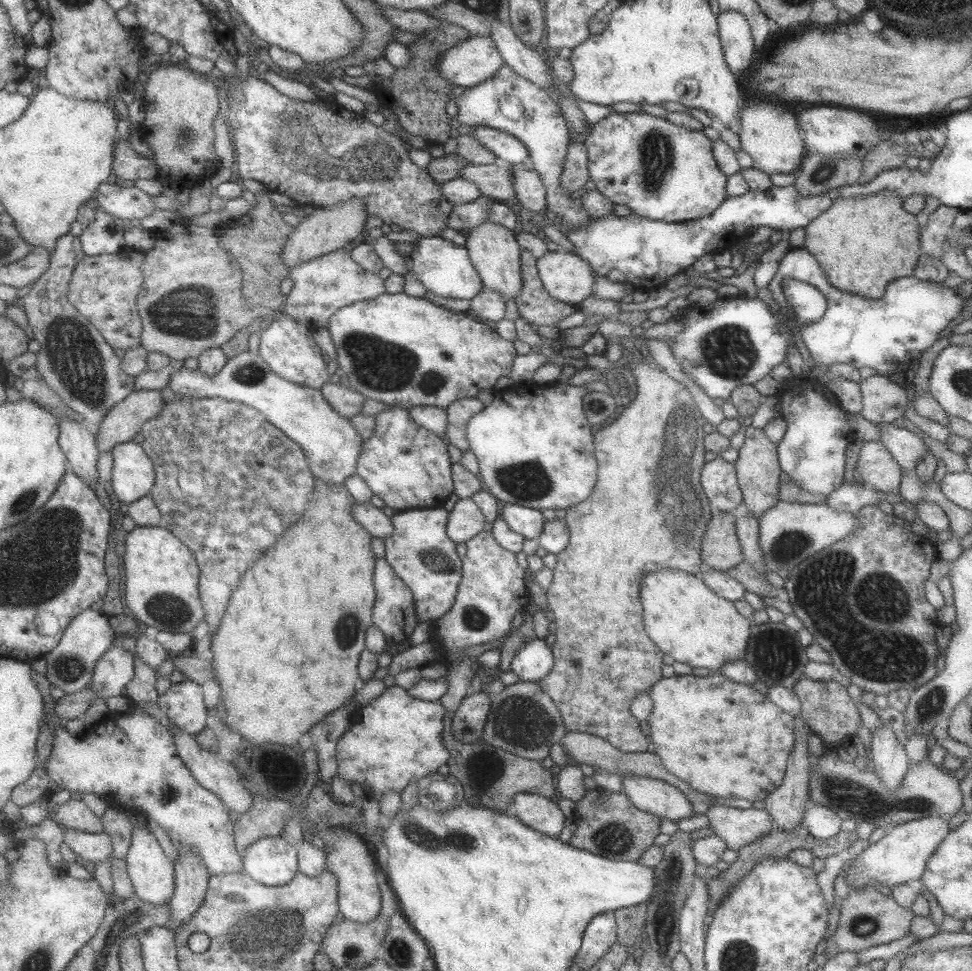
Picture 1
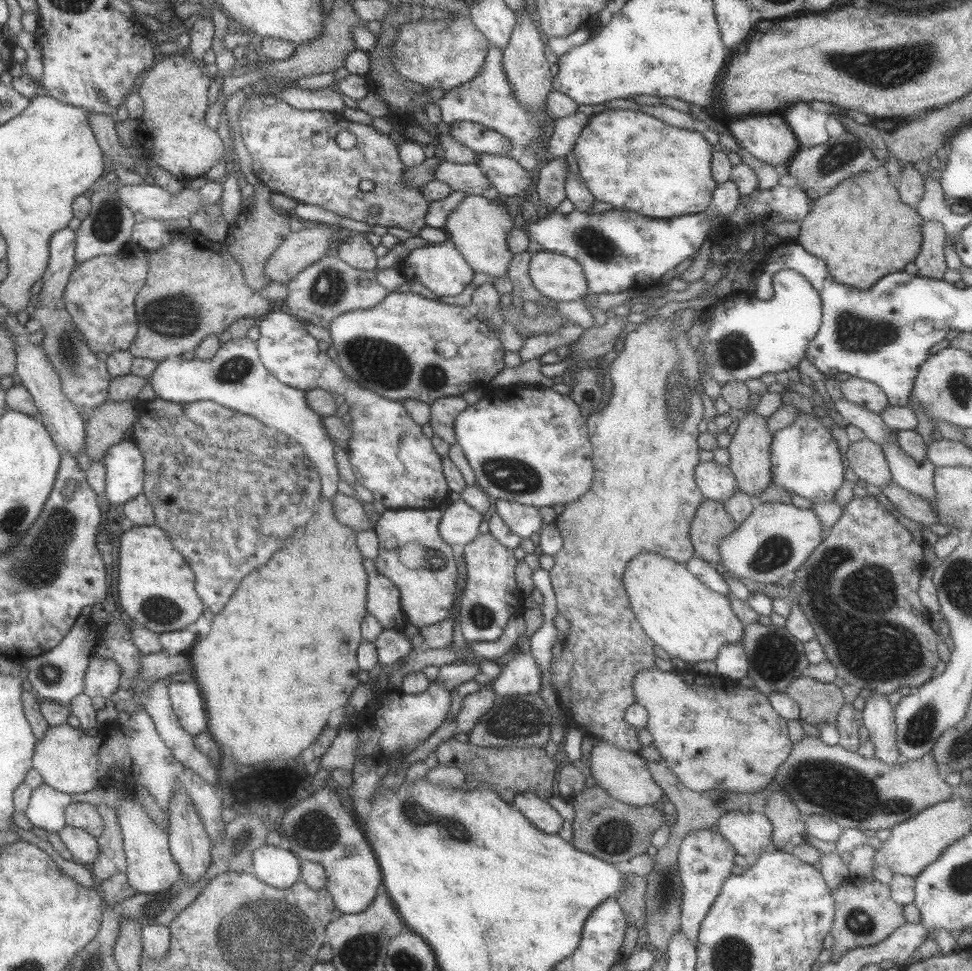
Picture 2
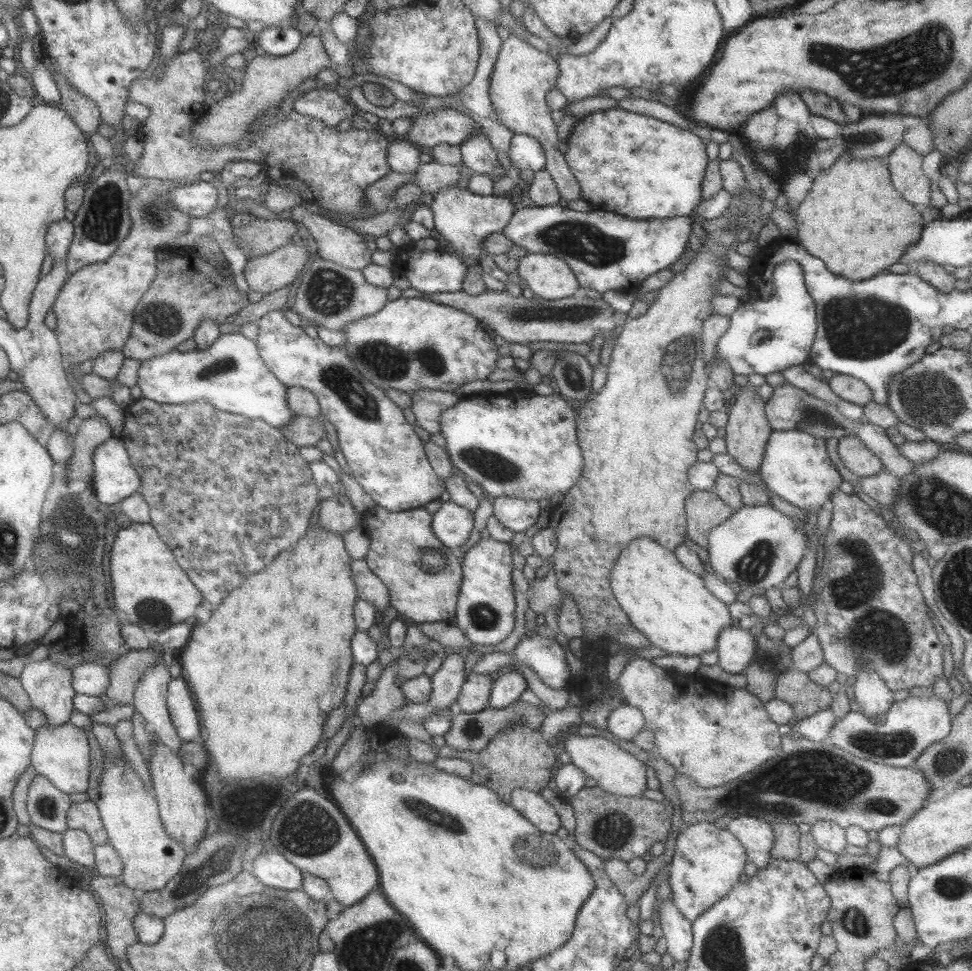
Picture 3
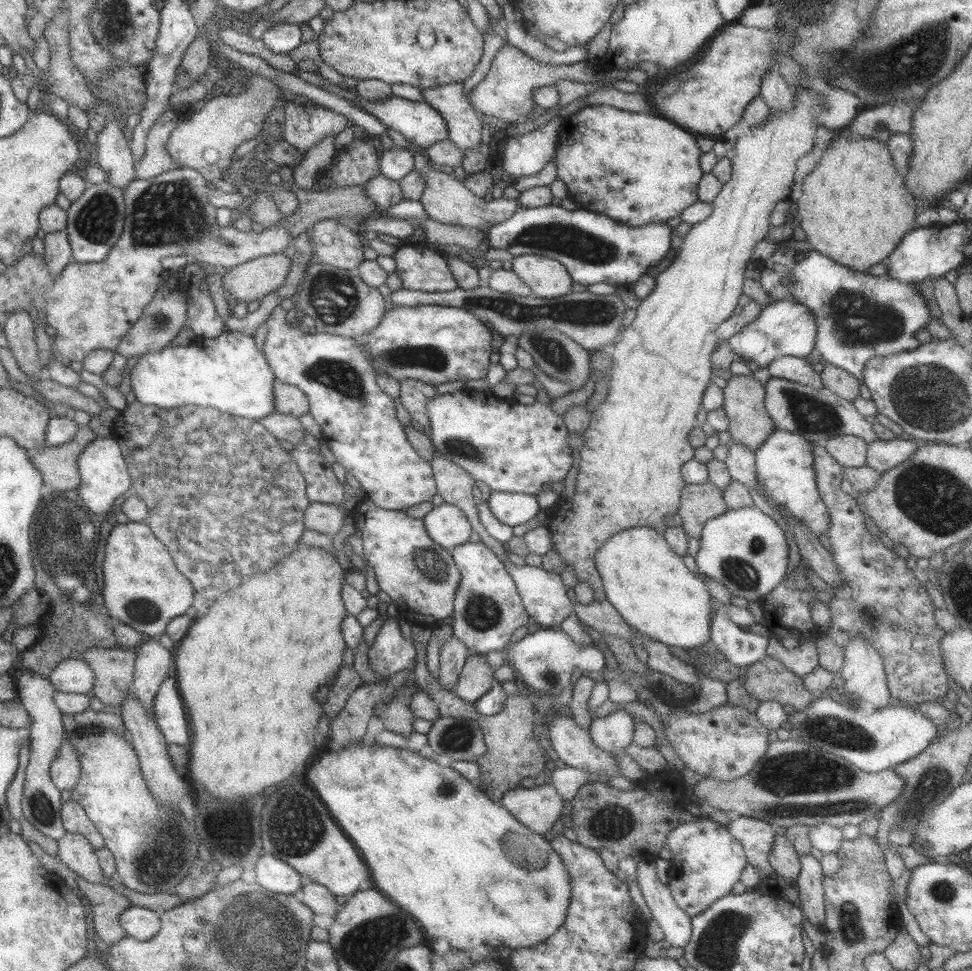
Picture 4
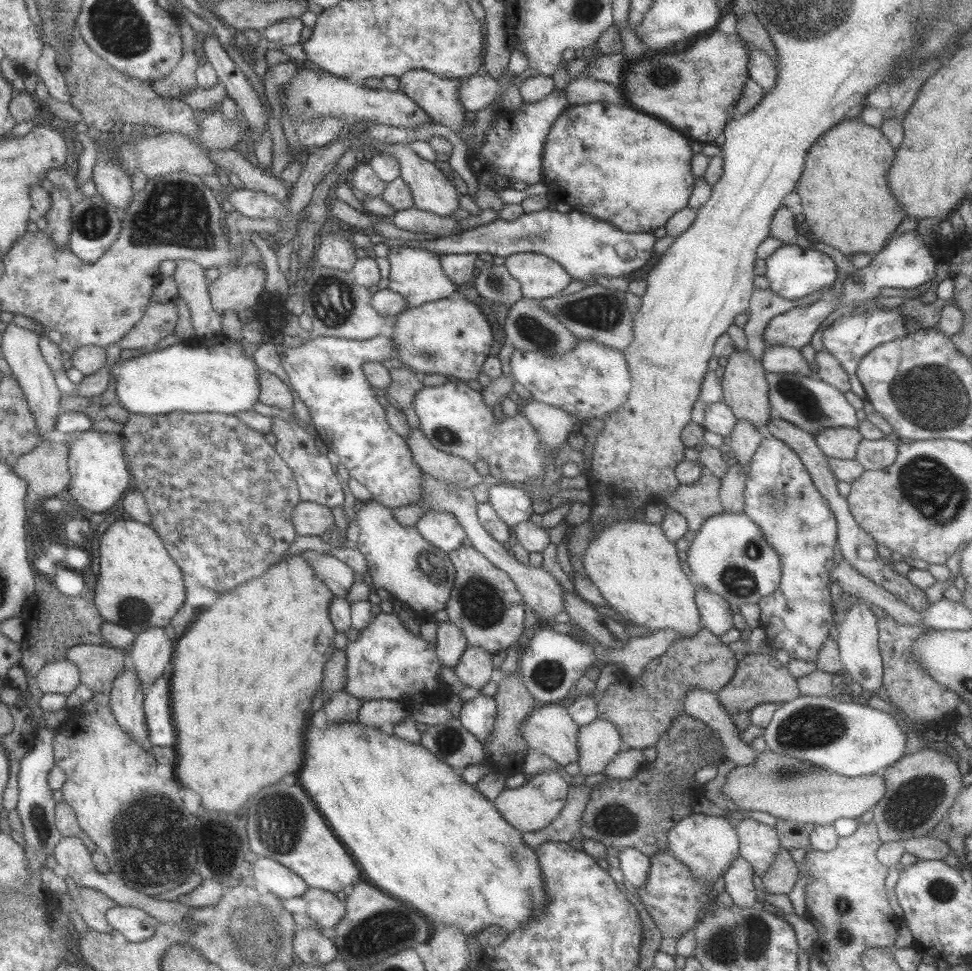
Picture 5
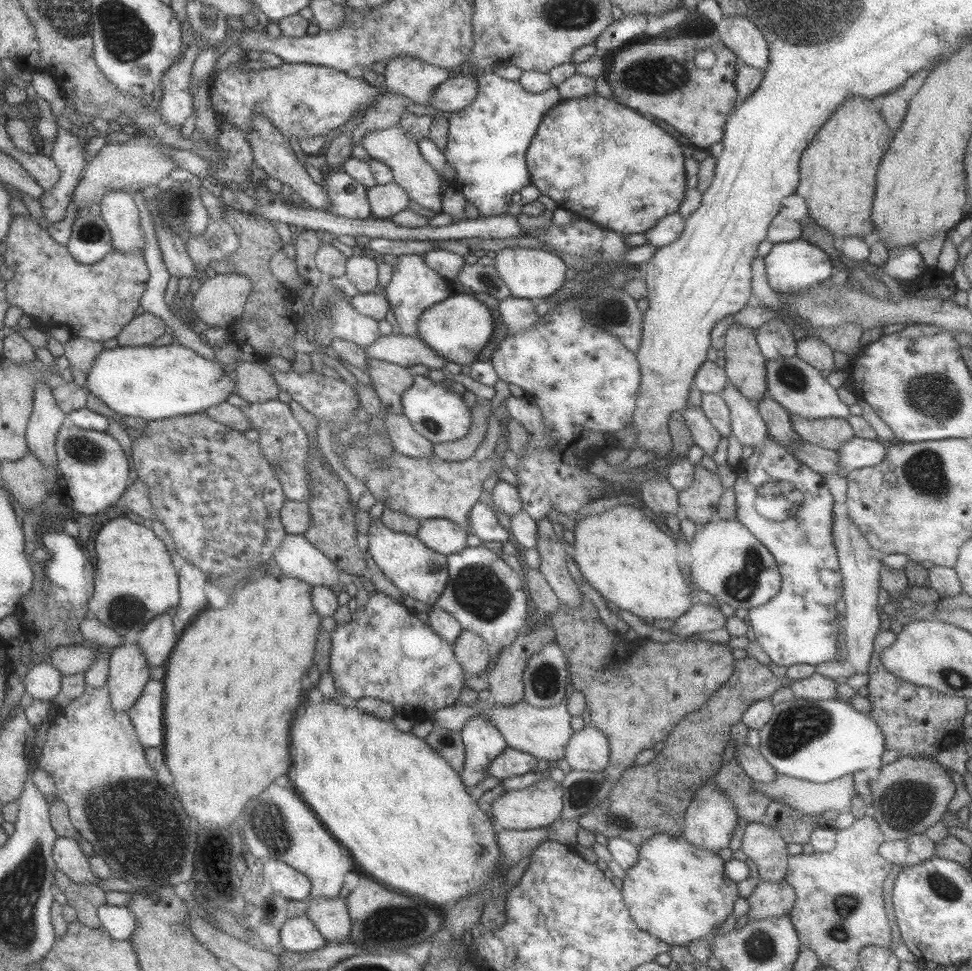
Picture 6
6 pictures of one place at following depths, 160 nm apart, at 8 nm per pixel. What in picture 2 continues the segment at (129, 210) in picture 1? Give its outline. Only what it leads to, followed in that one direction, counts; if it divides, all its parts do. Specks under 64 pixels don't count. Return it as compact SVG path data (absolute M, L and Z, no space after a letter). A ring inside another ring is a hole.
M222 180L208 181L200 190L191 190L188 186L178 192L178 196L172 196L170 192L166 192L160 186L152 186L152 184L138 184L138 186L120 186L116 191L116 196L126 206L129 206L134 212L141 212L148 219L156 220L176 220L180 218L190 218L195 211L202 209L205 206L211 206L222 198L224 186Z

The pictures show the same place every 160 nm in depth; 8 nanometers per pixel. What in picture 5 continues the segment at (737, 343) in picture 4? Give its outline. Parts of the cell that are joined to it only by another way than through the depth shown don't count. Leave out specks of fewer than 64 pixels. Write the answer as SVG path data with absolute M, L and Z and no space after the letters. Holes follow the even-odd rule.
M823 297L806 306L797 306L769 320L763 339L766 345L786 345L802 349L829 314L836 310L831 297Z

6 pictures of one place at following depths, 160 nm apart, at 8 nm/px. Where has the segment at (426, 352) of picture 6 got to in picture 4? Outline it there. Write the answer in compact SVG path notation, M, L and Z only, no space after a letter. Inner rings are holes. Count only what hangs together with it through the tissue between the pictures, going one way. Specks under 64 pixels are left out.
M278 305L268 317L269 333L264 352L275 378L297 386L309 401L309 413L319 424L337 462L361 483L361 491L380 508L405 510L409 506L428 502L437 494L437 484L431 464L422 458L408 442L402 423L396 417L394 400L377 385L376 372L368 358L368 346L363 338L348 338L326 333L303 333L295 323L286 324L287 310Z

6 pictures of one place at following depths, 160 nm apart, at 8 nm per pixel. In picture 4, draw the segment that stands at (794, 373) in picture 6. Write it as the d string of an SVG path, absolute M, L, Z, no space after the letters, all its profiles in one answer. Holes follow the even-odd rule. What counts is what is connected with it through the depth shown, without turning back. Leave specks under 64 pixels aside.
M770 377L765 388L766 408L775 422L775 428L793 432L809 441L826 440L838 435L854 435L863 438L867 443L878 439L873 424L866 421L858 412L853 401L834 394L828 388L812 388L785 378Z

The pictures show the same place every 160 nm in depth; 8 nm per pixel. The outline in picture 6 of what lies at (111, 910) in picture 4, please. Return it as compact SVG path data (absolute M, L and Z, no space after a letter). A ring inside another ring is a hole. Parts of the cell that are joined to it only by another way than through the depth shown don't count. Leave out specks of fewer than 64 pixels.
M60 870L54 872L56 886L67 896L67 903L77 912L77 920L86 926L101 926L97 910L106 904L106 892L96 883L74 882Z

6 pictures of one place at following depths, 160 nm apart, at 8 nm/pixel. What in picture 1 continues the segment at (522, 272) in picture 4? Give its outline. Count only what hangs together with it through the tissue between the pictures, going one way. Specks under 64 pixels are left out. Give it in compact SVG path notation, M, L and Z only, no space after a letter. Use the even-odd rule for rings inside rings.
M548 252L537 258L537 269L545 291L556 300L576 305L594 294L592 266L571 252Z

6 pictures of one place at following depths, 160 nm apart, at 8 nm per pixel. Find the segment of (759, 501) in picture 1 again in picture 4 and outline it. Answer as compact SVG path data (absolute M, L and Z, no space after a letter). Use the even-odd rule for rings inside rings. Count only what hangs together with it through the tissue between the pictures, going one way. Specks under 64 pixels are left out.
M732 375L727 380L725 394L725 404L722 406L730 419L729 432L732 442L738 441L750 447L754 452L775 431L775 422L767 411L765 402L765 388L752 375Z

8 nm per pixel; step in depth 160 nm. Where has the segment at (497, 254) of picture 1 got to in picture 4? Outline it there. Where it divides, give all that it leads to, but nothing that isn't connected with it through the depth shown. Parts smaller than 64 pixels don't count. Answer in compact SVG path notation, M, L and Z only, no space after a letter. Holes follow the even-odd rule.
M416 151L414 155L413 169L416 173L420 173L422 179L426 181L426 188L419 201L423 204L427 216L438 222L479 230L482 226L490 228L510 218L519 209L518 200L500 198L486 202L484 199L478 198L460 180L457 180L450 170L435 167L420 151Z

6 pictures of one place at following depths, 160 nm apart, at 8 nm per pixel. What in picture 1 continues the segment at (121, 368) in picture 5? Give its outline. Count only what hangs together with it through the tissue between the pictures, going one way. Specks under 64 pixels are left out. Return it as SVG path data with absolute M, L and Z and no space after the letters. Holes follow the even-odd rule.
M248 350L227 357L226 364L211 375L199 368L179 368L170 375L167 387L178 397L218 397L260 410L276 428L303 448L310 470L318 481L330 486L343 484L349 476L356 474L356 461L363 438L351 426L348 417L340 416L322 397L320 389L302 386L278 376L259 354Z

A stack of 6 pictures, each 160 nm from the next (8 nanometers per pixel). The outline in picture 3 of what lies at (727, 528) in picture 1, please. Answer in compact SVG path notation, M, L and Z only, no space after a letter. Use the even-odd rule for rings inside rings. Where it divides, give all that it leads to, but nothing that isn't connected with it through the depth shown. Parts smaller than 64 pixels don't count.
M694 489L686 497L685 511L688 538L707 548L712 528L728 520L735 510L713 490Z

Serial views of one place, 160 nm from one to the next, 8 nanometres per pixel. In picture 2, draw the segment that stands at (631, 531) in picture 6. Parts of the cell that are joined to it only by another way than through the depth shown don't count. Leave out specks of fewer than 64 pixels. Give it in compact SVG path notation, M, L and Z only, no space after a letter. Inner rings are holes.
M657 552L638 553L628 562L623 580L638 623L671 658L681 659L689 665L715 661L721 646L743 641L745 625L732 611L731 600L710 590L688 570L687 563Z

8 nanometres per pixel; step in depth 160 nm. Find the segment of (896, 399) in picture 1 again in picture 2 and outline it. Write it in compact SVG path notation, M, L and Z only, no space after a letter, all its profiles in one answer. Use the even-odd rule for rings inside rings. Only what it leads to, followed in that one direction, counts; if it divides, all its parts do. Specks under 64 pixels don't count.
M858 377L841 381L840 391L844 399L878 414L890 405L886 393L878 385Z

